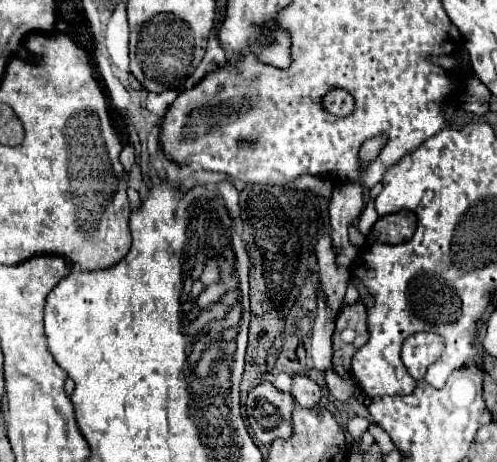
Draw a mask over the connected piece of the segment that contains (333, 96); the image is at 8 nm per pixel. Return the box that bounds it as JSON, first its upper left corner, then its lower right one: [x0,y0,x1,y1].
[321,89,355,117]

